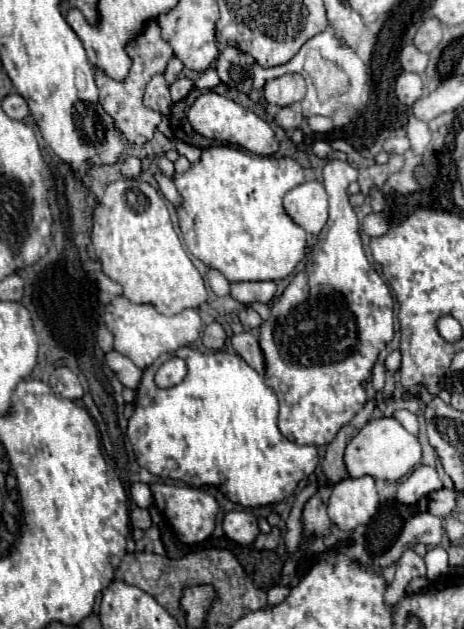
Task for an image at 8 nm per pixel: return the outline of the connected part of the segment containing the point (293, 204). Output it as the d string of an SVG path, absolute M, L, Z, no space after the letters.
M305 181L291 189L283 199L283 207L309 235L317 235L329 217L329 199L319 181Z

